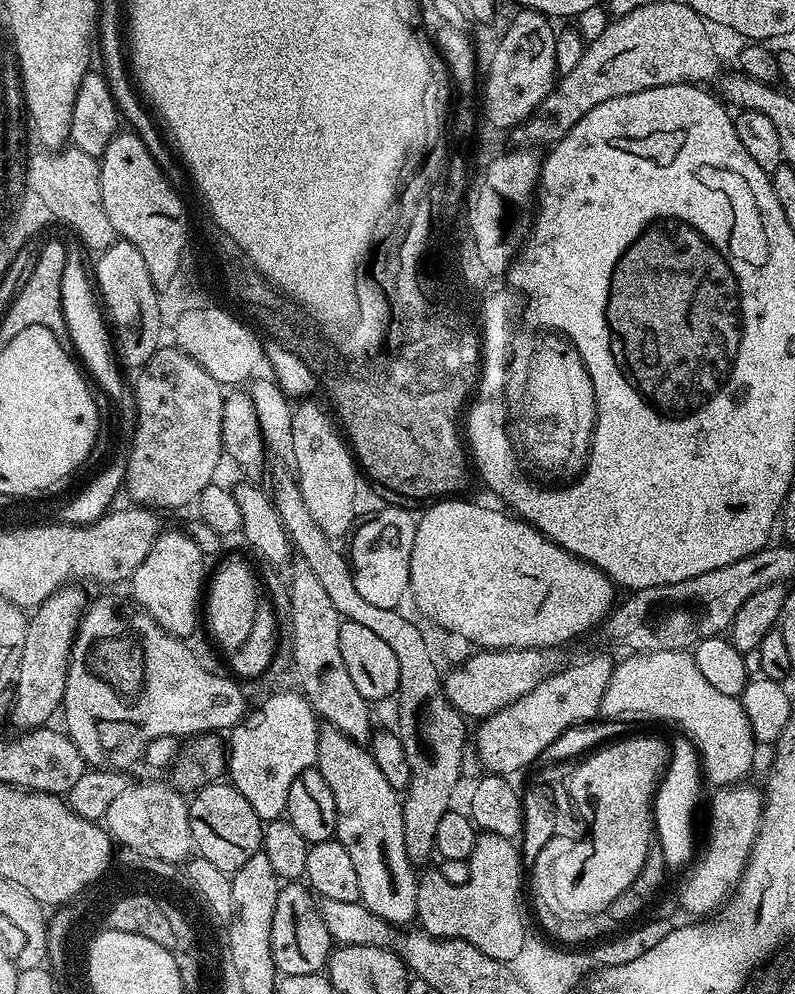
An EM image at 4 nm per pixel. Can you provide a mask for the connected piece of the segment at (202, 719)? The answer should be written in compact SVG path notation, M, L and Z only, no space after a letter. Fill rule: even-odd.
M104 596L89 603L76 627L76 641L72 643L72 656L68 660L63 727L74 746L78 746L85 765L96 770L128 770L131 764L139 765L146 746L154 738L195 738L201 734L223 733L223 728L231 730L245 719L250 708L239 688L241 685L231 675L219 676L203 668L181 637L159 628L143 608L125 600Z

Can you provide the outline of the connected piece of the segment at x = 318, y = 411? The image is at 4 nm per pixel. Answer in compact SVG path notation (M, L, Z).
M310 402L297 403L292 413L292 425L294 426L294 454L296 455L294 461L294 467L296 467L296 469L294 469L294 475L296 479L300 481L302 498L306 498L306 507L310 509L310 514L314 514L318 526L322 526L324 533L330 537L341 538L340 536L344 535L347 537L350 529L353 527L352 519L357 519L358 516L358 477L356 478L356 474L358 475L358 464L350 451L349 445L346 443L345 437L342 435L341 429L338 427L337 421L330 415L329 409L327 407L324 409L320 404L306 403Z

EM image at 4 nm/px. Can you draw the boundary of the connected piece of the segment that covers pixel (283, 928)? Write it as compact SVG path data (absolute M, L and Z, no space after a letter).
M288 882L281 887L278 902L274 906L270 946L277 973L281 977L325 971L334 941L326 930L326 922L320 913L317 897L303 883Z

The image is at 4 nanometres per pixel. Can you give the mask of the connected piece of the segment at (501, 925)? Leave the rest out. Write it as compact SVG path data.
M480 832L468 859L470 878L465 884L451 884L437 879L436 892L422 890L418 894L416 920L430 936L464 939L490 958L511 962L524 946L526 931L520 917L521 853L506 836Z

